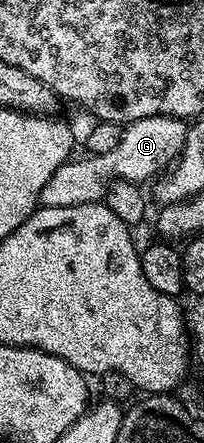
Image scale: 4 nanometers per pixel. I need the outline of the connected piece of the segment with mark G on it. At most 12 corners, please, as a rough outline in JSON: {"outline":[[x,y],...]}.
{"outline":[[178,116],[135,120],[109,154],[72,158],[40,205],[94,204],[112,180],[158,177],[180,155]]}

